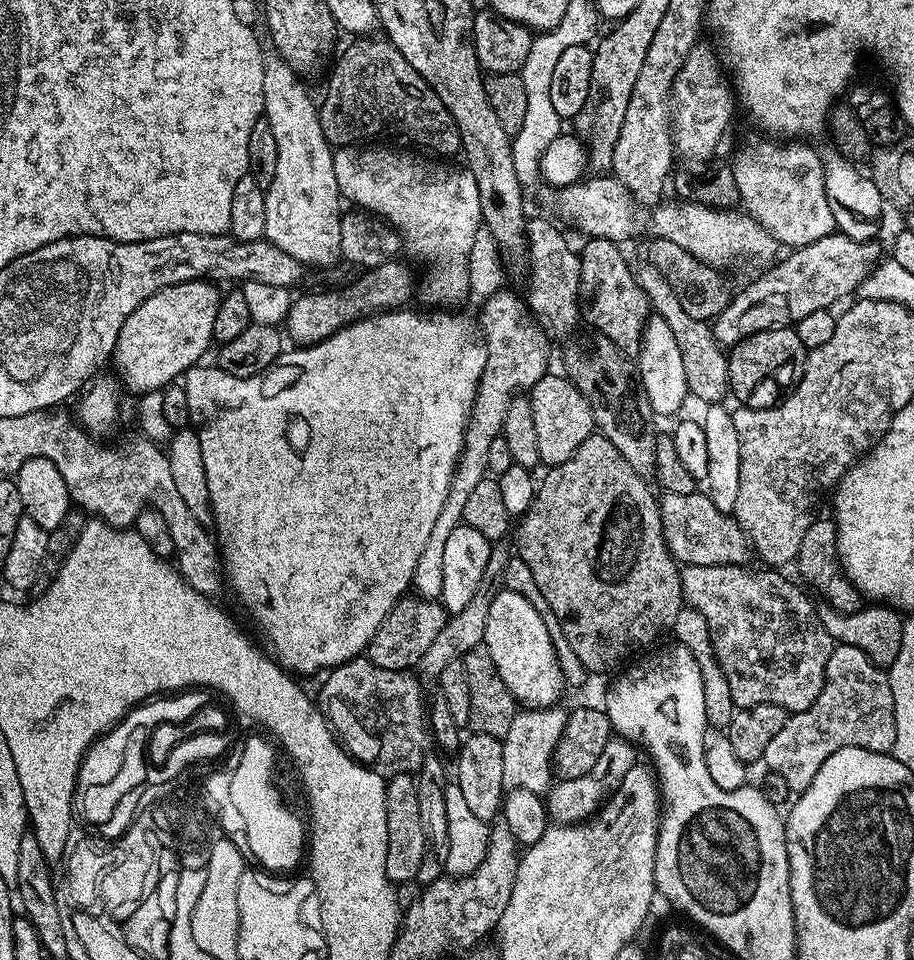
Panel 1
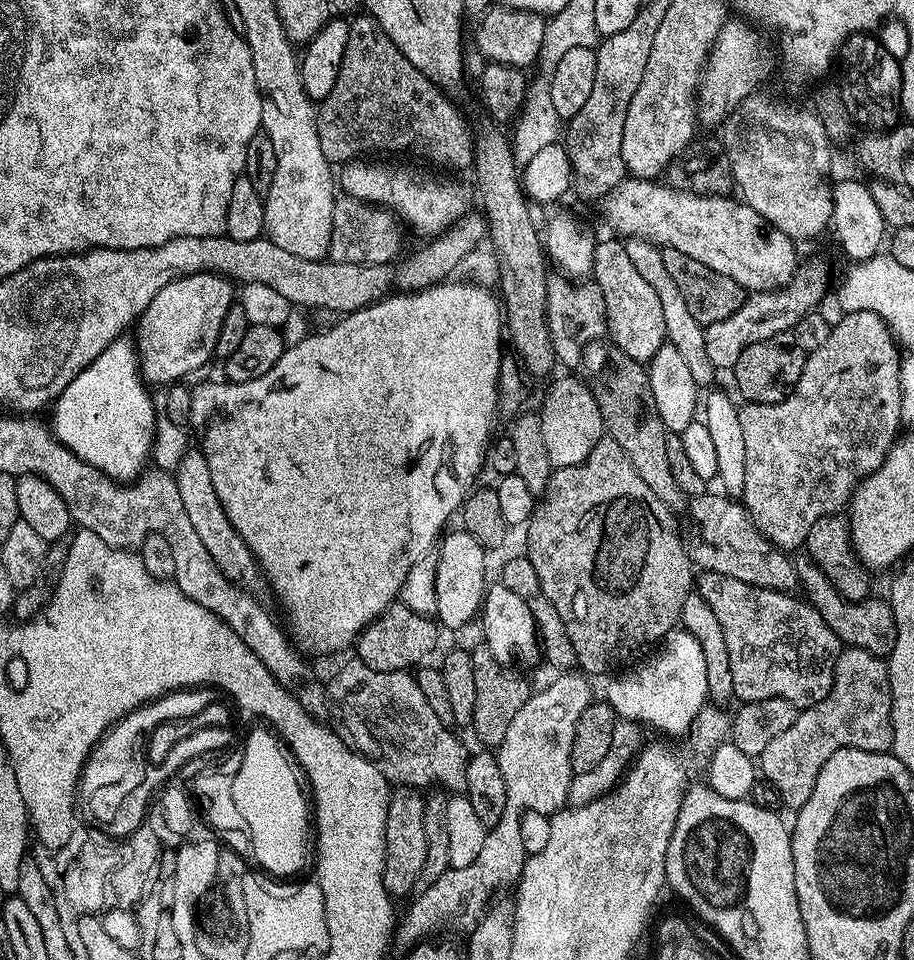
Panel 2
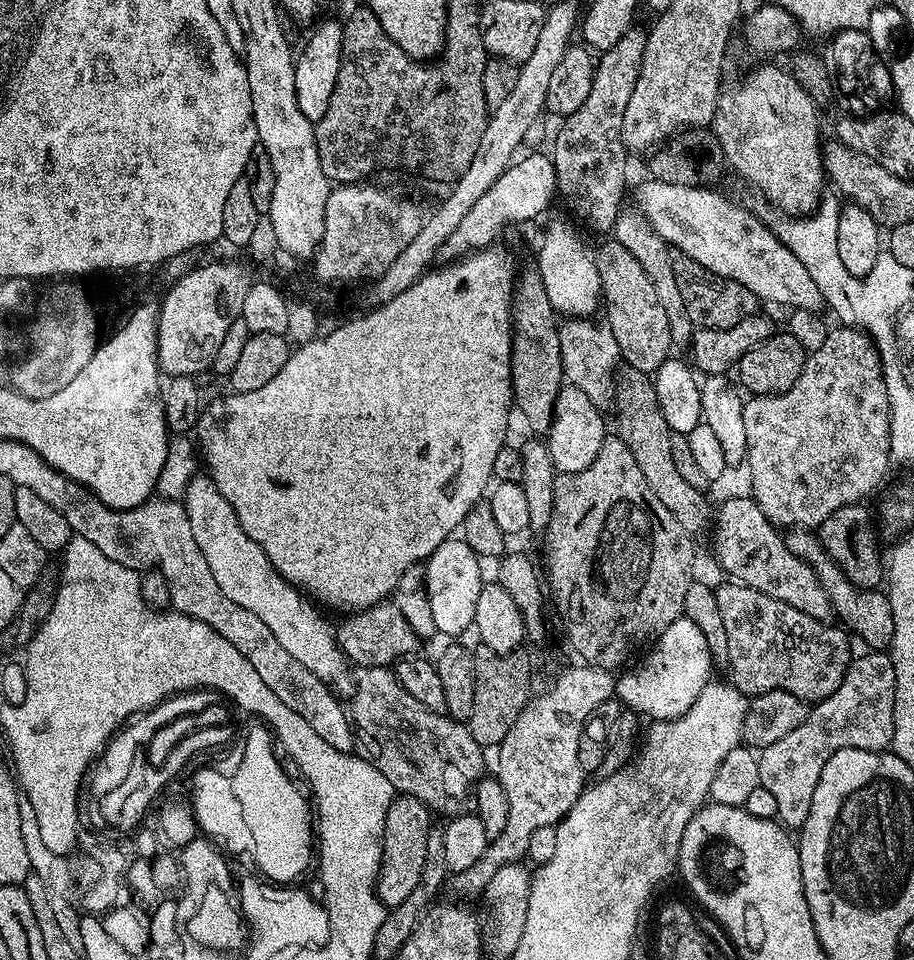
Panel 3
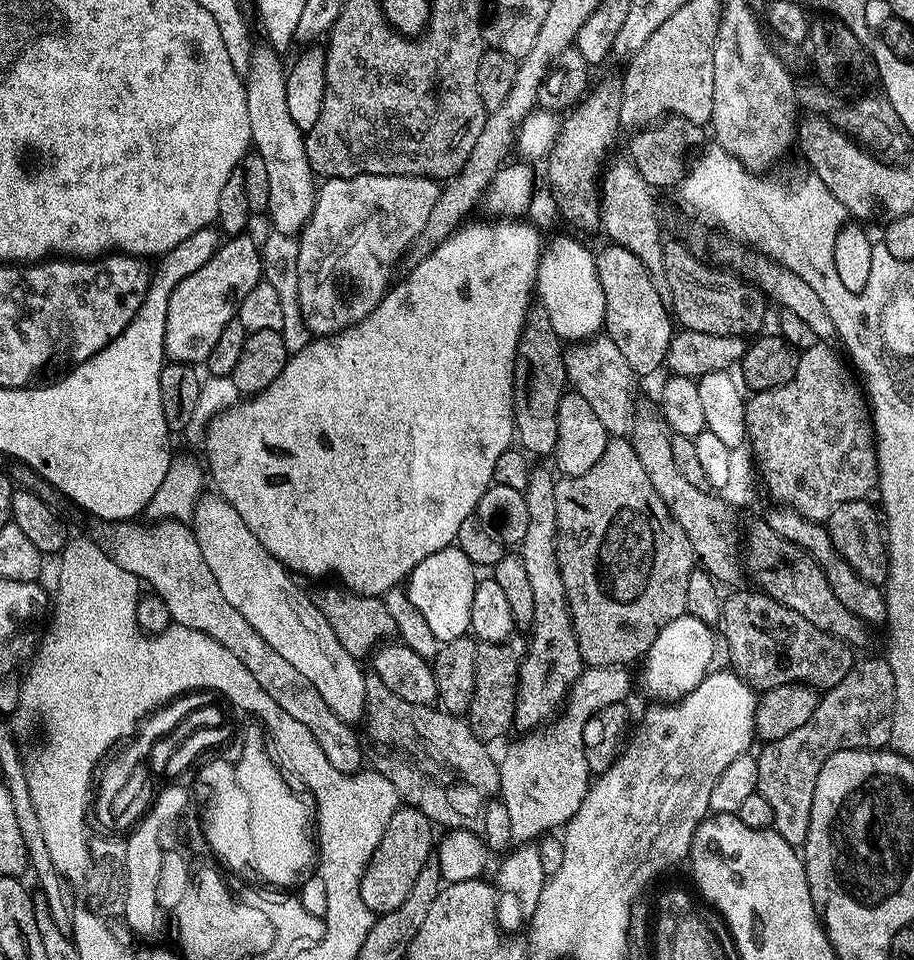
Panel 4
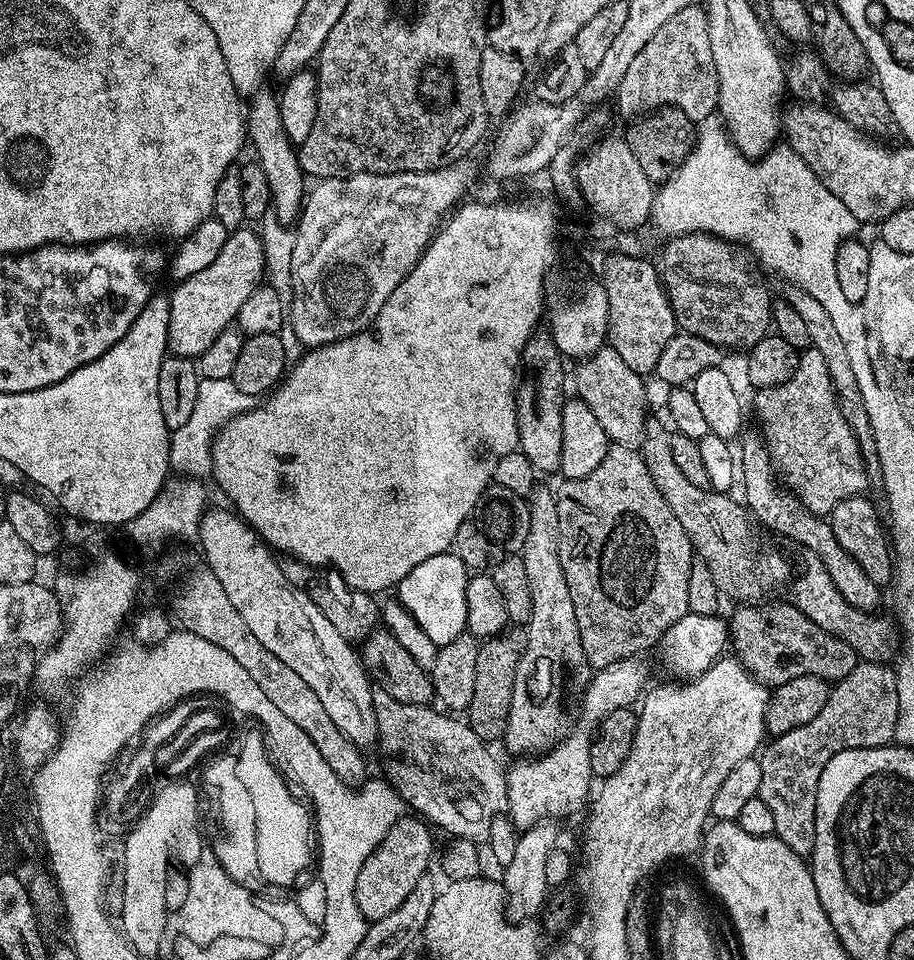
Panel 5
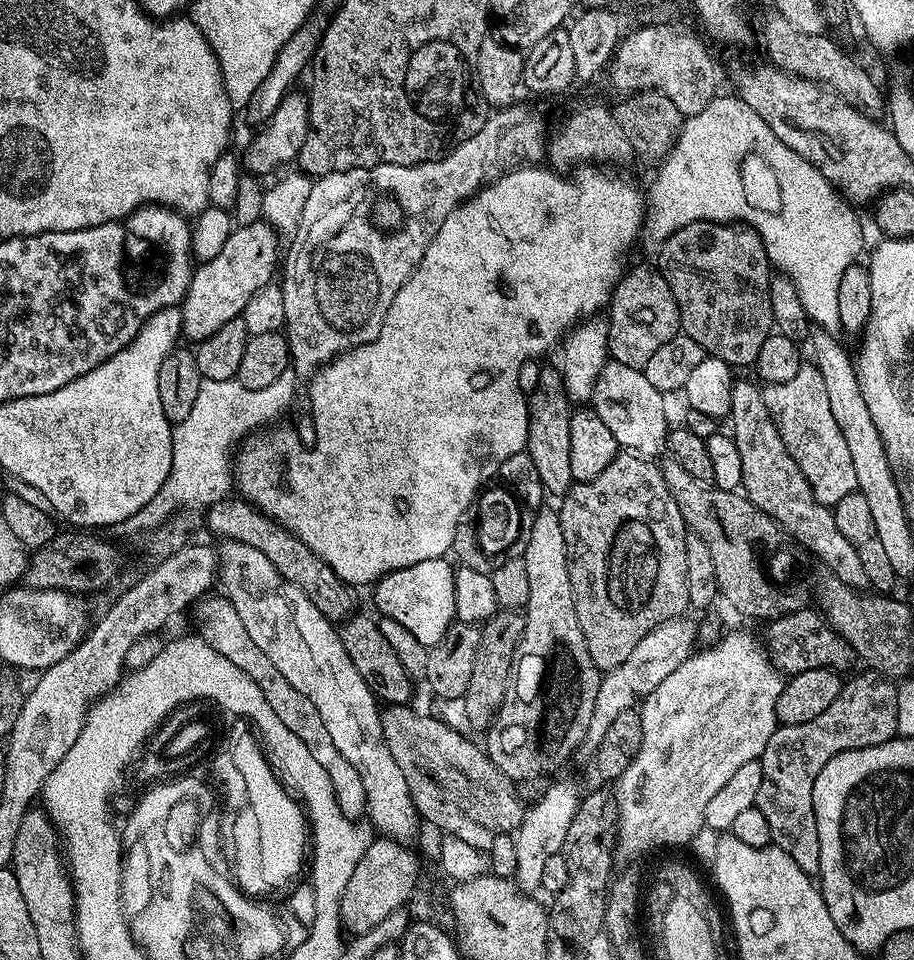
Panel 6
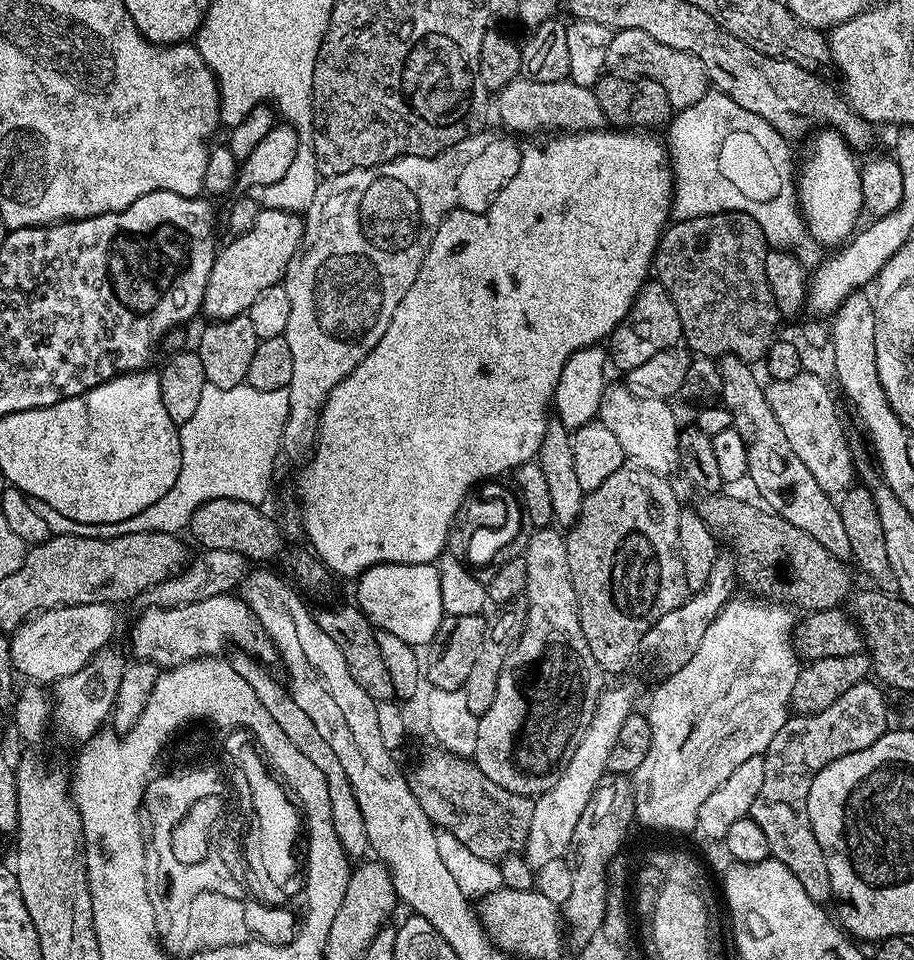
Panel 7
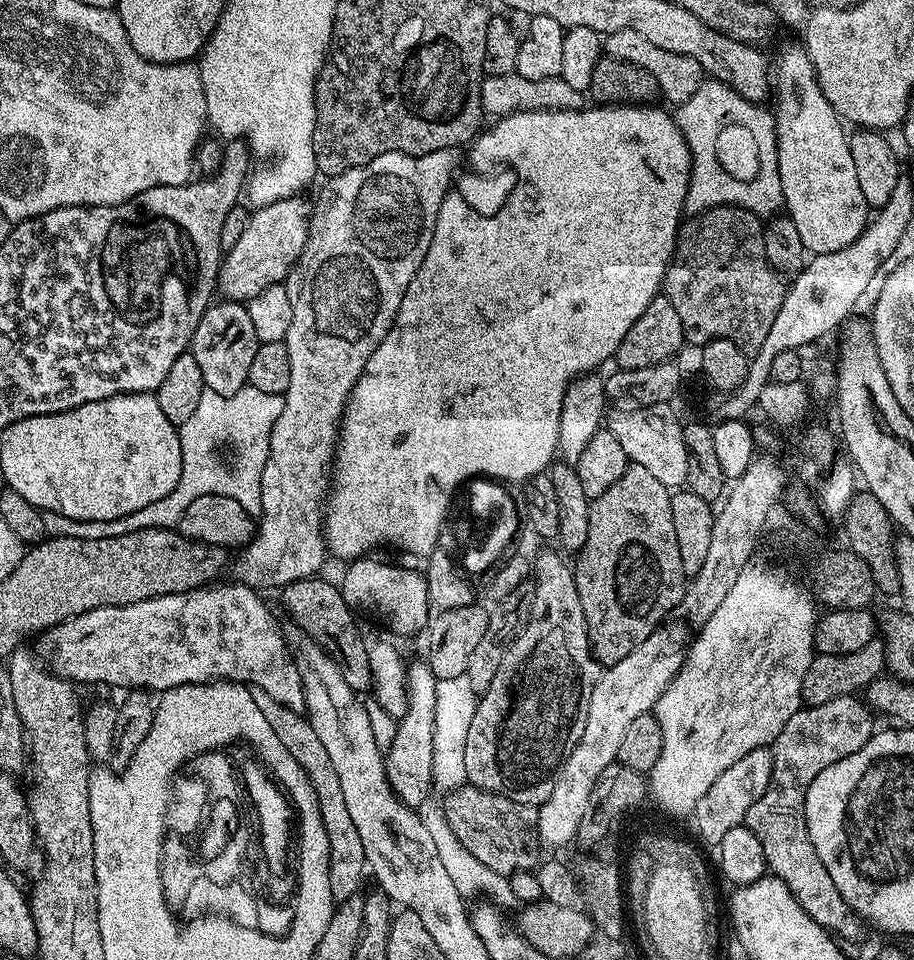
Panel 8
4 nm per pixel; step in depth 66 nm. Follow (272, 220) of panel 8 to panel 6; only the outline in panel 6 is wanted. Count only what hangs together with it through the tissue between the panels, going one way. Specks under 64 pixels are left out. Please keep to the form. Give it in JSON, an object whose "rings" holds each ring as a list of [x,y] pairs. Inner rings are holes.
{"rings":[[[261,218],[245,228],[237,227],[226,238],[226,246],[214,258],[203,261],[193,271],[192,281],[179,305],[182,314],[183,335],[193,342],[210,338],[214,330],[226,326],[226,322],[243,317],[246,302],[262,286],[273,283],[282,260],[281,237],[267,220]]]}

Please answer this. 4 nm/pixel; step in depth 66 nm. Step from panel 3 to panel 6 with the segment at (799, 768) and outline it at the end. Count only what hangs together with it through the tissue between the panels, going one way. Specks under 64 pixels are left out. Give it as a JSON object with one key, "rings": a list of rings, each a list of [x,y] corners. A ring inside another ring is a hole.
{"rings":[[[864,670],[861,676],[856,676],[852,681],[845,683],[840,689],[838,698],[830,702],[829,708],[822,710],[818,718],[801,724],[786,724],[777,727],[776,733],[766,742],[766,750],[759,758],[762,766],[762,786],[758,786],[755,807],[766,814],[766,822],[770,822],[772,844],[782,849],[802,870],[810,877],[815,877],[820,871],[818,858],[818,826],[814,818],[814,782],[818,774],[822,774],[822,766],[830,762],[843,752],[858,750],[866,746],[878,746],[882,742],[893,739],[897,735],[896,723],[898,722],[898,698],[896,697],[897,685],[890,682],[889,677],[879,675],[871,670]]]}

